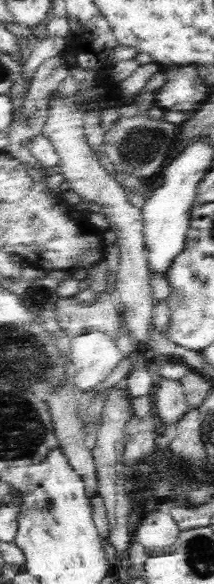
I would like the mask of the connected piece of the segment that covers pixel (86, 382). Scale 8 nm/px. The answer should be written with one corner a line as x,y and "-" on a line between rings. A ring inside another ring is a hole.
97,330
72,337
71,349
74,383
80,392
99,385
123,358
115,341

